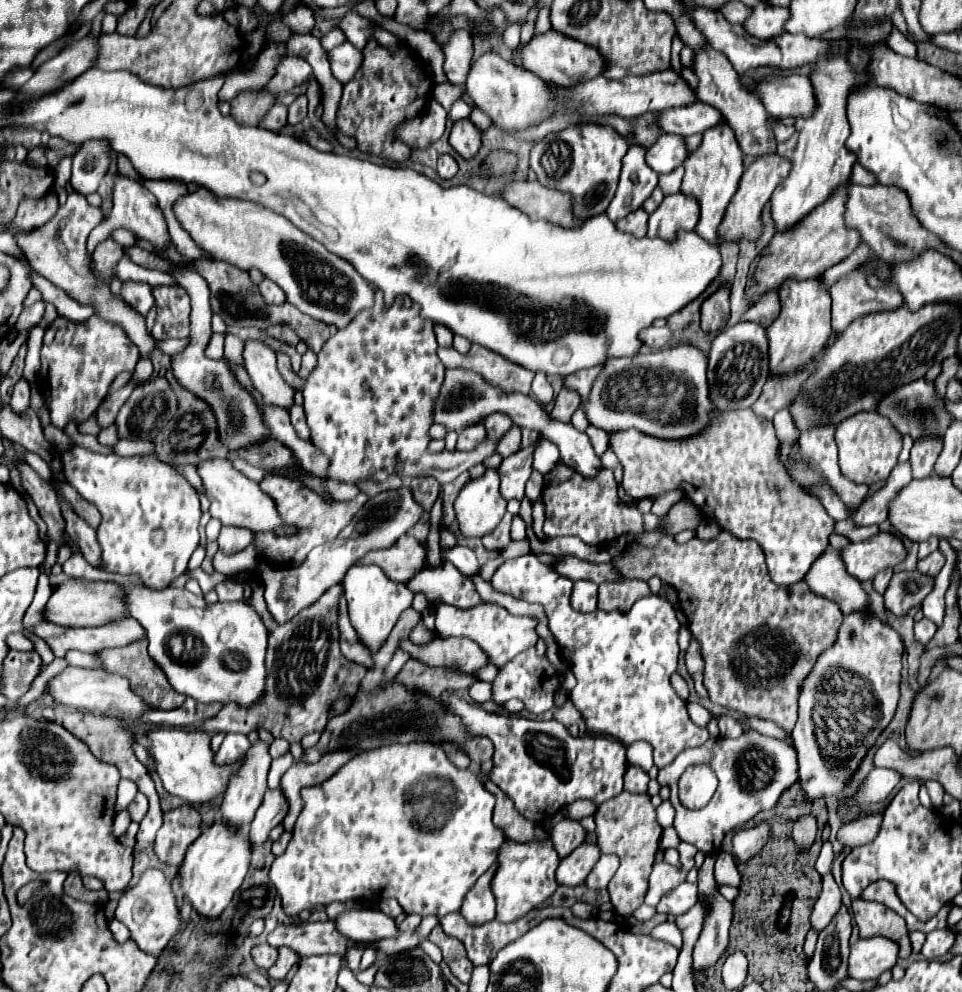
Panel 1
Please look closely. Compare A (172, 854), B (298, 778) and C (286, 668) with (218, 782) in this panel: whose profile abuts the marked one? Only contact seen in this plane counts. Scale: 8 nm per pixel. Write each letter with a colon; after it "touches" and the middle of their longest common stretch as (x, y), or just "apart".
A: touches (189, 804)
B: apart
C: touches (204, 731)

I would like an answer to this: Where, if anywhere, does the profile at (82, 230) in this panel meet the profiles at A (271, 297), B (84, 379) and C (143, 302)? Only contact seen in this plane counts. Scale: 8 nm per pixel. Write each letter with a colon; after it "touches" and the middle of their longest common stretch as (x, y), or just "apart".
A: apart
B: touches (123, 330)
C: touches (131, 305)

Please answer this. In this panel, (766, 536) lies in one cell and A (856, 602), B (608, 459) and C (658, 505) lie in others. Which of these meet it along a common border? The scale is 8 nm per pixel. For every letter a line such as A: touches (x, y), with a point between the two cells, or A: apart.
A: touches (813, 561)
B: touches (619, 462)
C: touches (672, 489)

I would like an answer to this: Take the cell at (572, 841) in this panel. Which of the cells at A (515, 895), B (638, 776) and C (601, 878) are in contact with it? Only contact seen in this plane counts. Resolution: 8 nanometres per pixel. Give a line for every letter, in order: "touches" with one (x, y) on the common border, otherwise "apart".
A: touches (555, 847)
B: apart
C: apart

